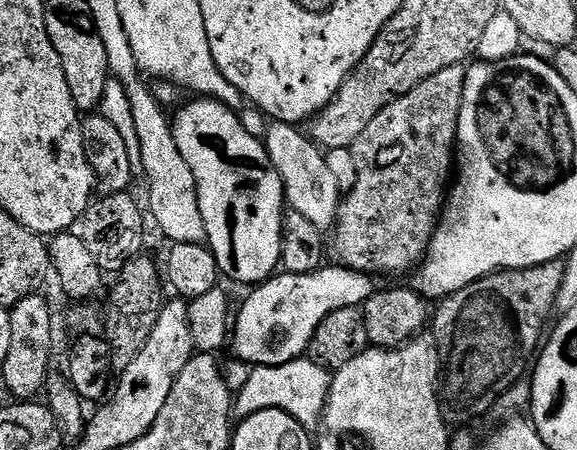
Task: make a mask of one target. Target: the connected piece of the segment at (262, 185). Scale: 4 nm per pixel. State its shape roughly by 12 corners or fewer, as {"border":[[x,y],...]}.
{"border":[[213,99],[172,117],[223,278],[282,263],[287,204],[263,138]]}

